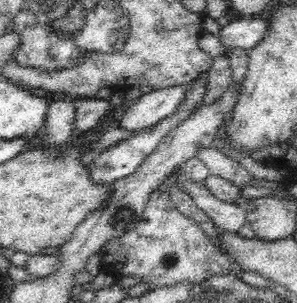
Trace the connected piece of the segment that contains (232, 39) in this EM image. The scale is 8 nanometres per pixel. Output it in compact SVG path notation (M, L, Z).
M245 17L222 26L218 38L225 47L238 46L239 48L250 50L264 39L264 33L268 33L268 20L258 17Z

